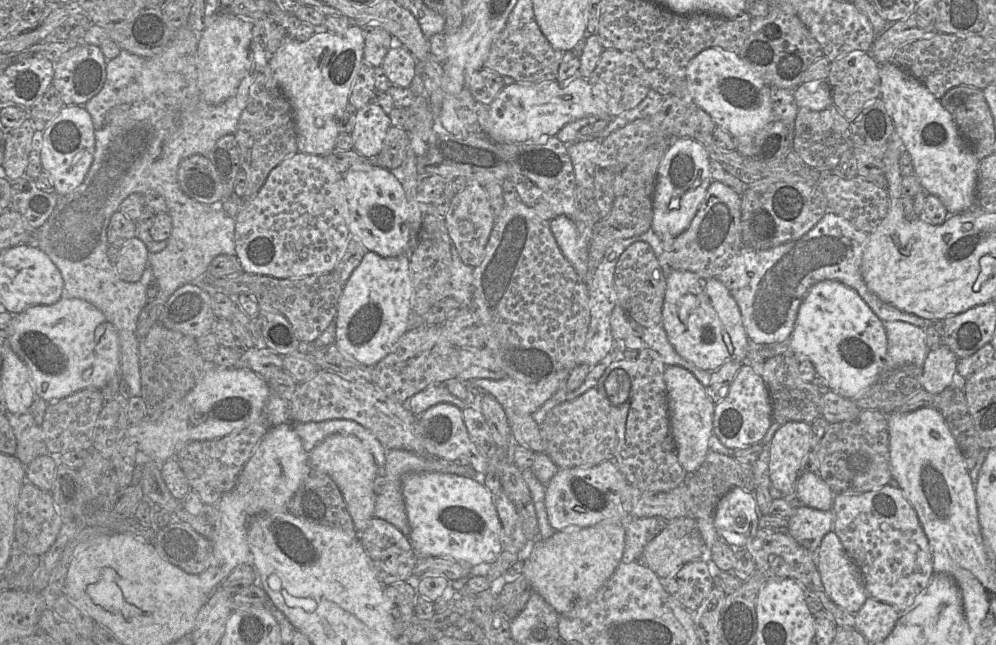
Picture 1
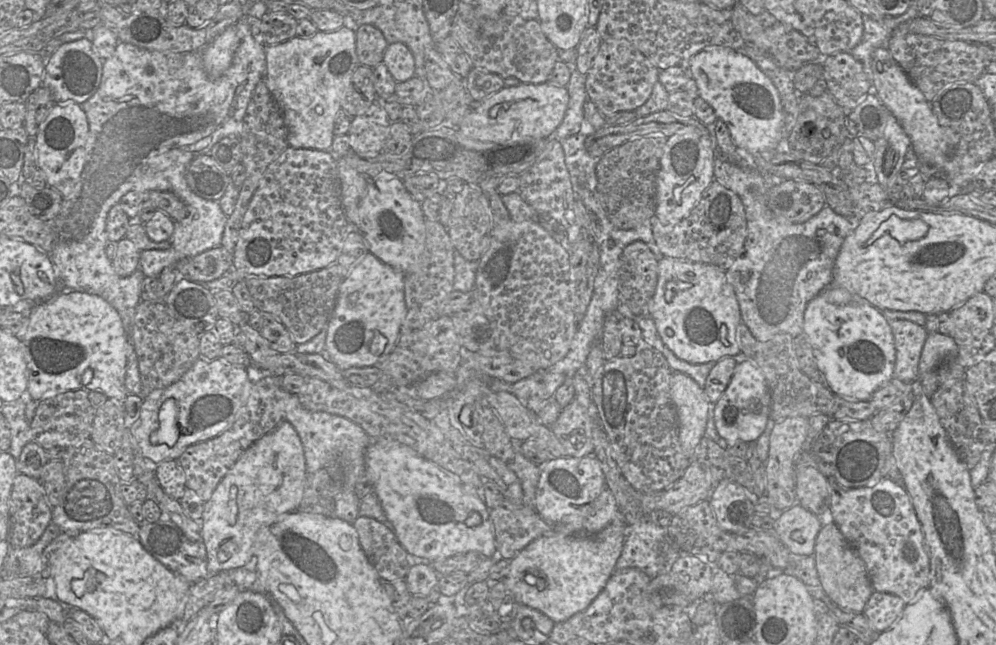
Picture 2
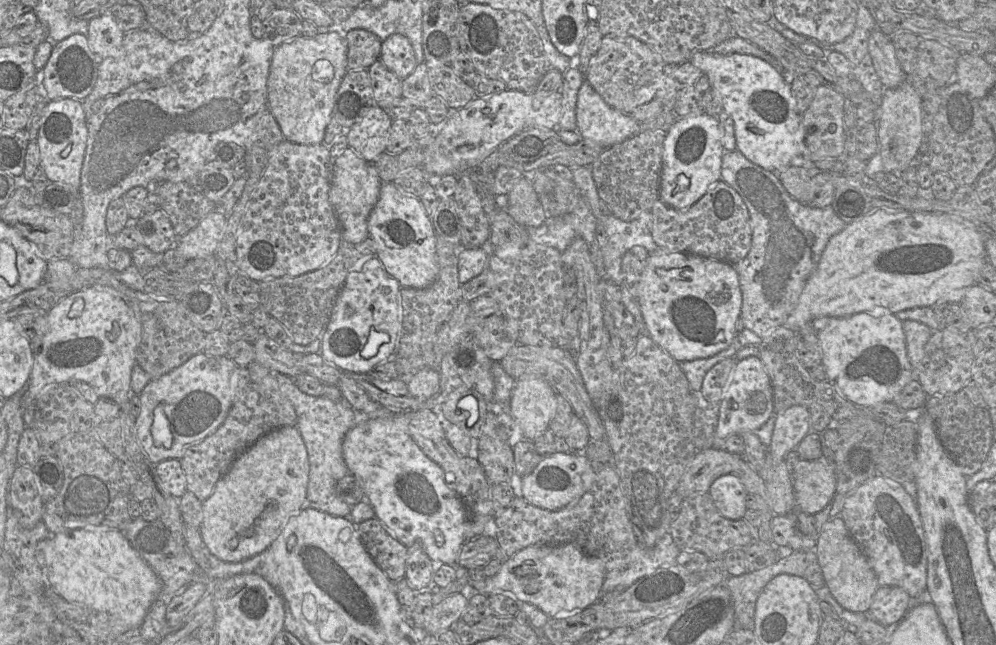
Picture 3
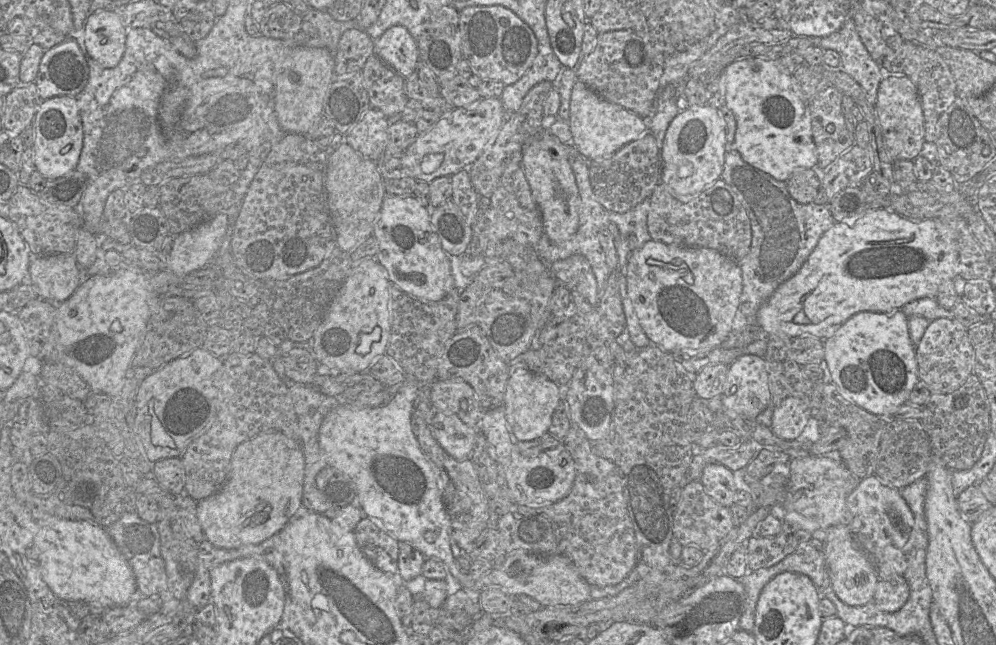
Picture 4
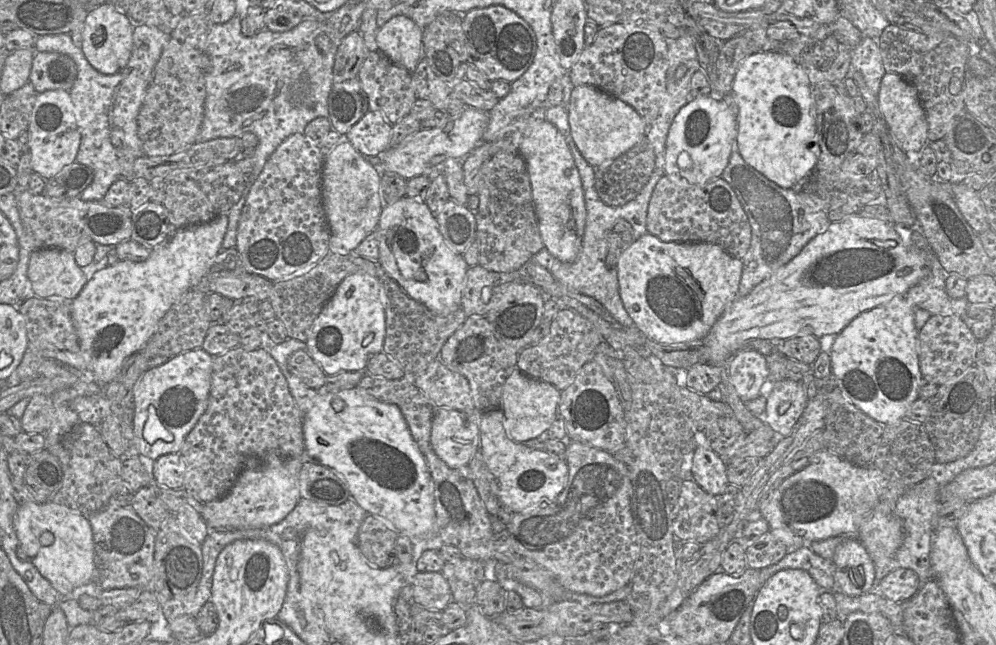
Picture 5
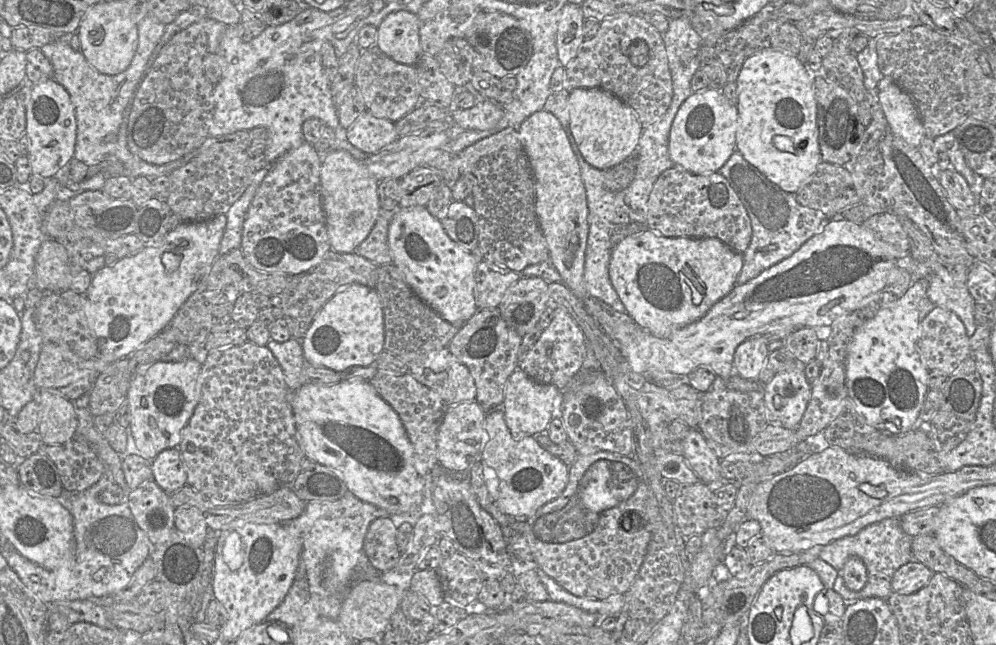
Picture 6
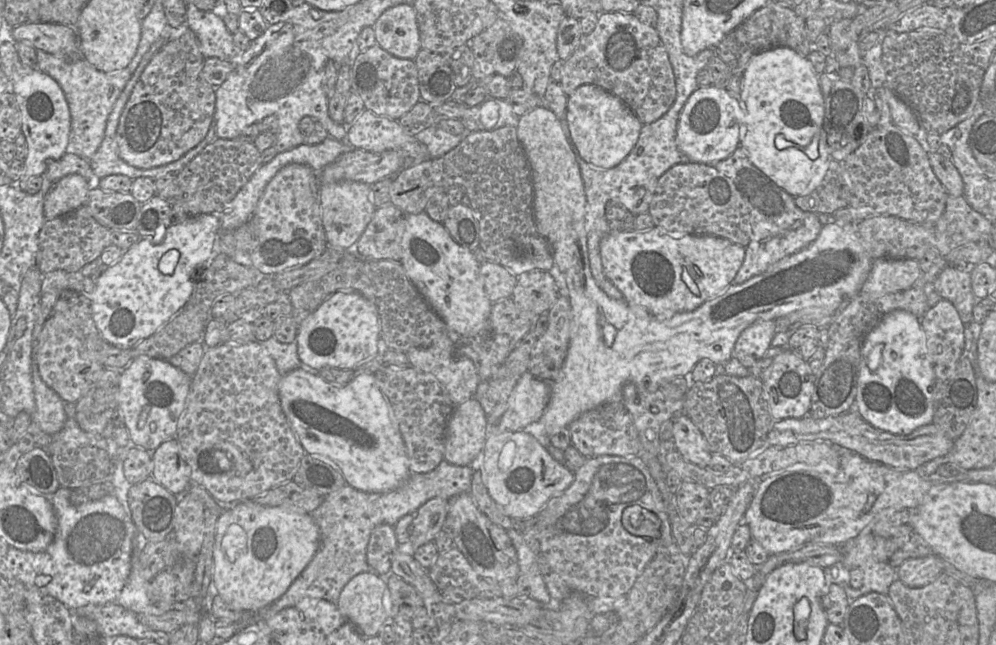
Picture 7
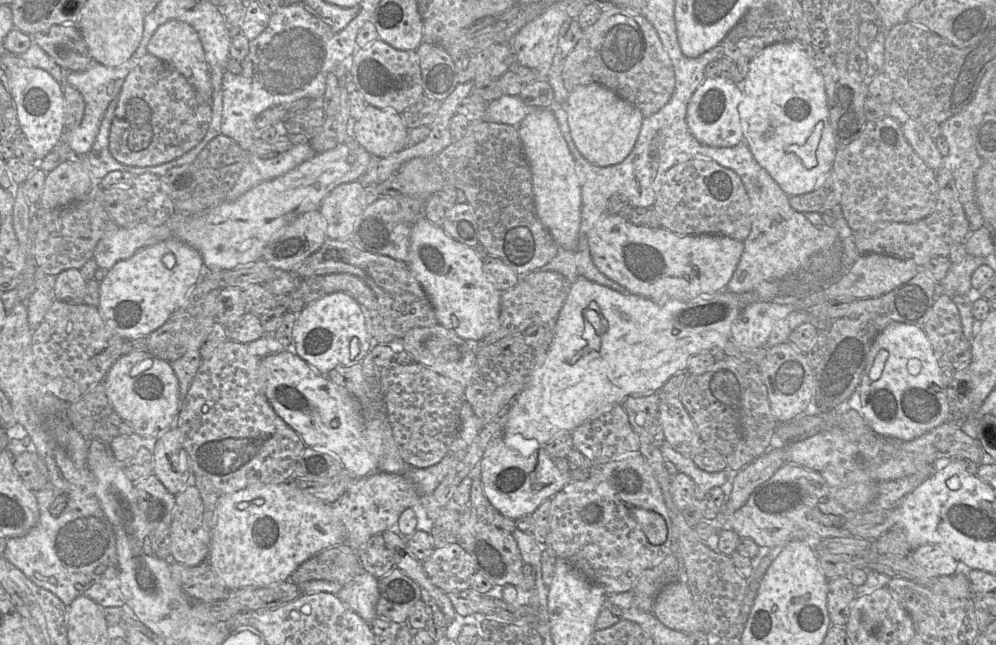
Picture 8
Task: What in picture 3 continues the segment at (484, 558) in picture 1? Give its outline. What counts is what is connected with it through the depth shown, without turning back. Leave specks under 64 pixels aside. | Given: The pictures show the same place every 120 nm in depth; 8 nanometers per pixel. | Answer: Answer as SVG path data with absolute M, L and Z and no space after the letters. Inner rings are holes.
M397 415L362 420L347 432L342 448L349 473L360 480L375 518L407 548L419 546L431 561L455 565L465 543L467 511L444 482L441 467L398 427Z

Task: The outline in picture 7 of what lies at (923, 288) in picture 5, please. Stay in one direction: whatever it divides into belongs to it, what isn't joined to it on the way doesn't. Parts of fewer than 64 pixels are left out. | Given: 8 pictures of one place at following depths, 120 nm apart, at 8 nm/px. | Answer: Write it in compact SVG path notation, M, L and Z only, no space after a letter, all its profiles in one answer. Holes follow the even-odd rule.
M967 265L964 270L946 266L932 283L930 290L936 291L942 299L948 300L956 308L964 325L973 321L973 307L976 299L971 288L971 270Z

